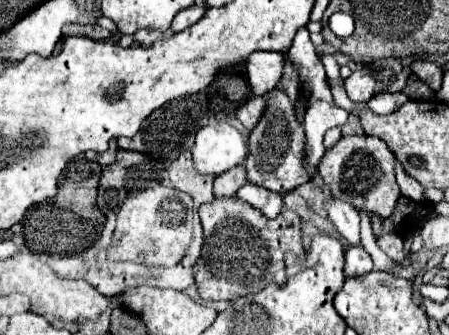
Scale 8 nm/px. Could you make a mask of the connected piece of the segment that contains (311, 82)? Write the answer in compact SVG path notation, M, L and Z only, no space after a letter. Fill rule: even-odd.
M306 27L298 29L294 43L288 51L292 63L296 63L300 67L298 75L300 75L300 89L302 93L306 93L306 101L318 101L318 99L326 99L328 103L334 103L332 93L330 93L330 85L324 73L324 65L318 57L318 53L314 51L314 45L310 41L310 31Z

